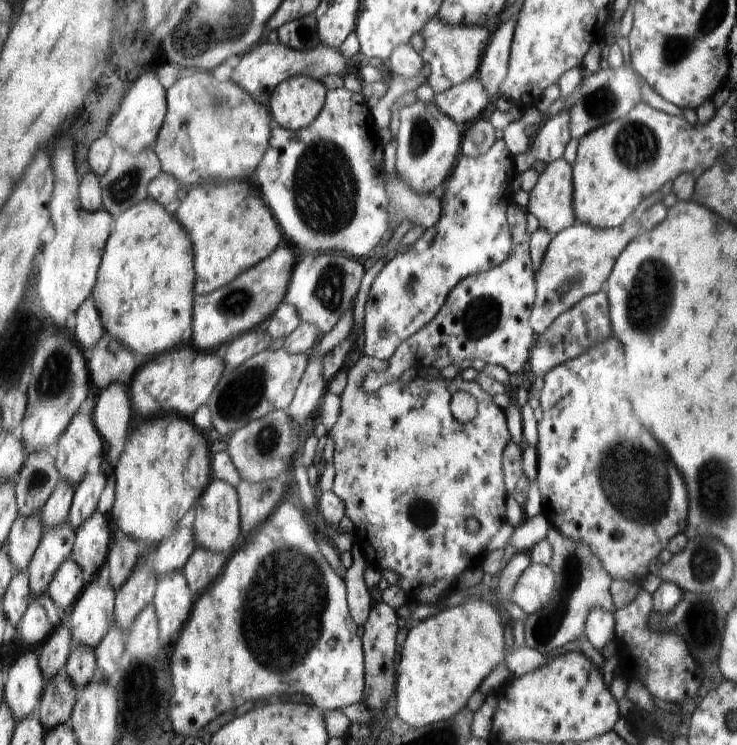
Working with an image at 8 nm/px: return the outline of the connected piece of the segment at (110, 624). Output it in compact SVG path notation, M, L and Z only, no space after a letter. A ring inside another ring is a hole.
M94 579L68 614L74 638L90 648L98 648L117 625L117 590Z

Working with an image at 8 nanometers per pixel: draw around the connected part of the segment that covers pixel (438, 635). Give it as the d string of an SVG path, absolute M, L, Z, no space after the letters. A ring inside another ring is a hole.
M484 597L466 600L460 606L444 608L435 616L416 622L409 629L400 652L399 682L394 703L398 718L412 728L422 728L451 719L466 706L466 702L478 690L484 678L502 662L504 662L502 618Z

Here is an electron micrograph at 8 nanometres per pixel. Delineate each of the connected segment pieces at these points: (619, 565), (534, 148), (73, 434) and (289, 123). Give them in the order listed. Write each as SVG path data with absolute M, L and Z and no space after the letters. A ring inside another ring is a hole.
M611 336L607 341L600 342L594 349L582 353L578 358L564 362L563 365L556 366L547 374L544 380L544 388L540 395L540 410L542 410L542 420L538 421L538 442L535 446L538 452L538 474L537 483L542 497L541 516L548 521L550 527L557 528L564 538L570 540L582 540L584 544L590 546L590 552L598 558L602 570L610 576L612 580L636 580L632 576L644 576L648 572L648 562L658 556L658 552L671 544L671 541L687 529L688 518L688 491L684 482L683 473L679 468L674 468L674 462L670 454L662 448L662 444L638 422L630 400L626 398L626 378L624 378L624 352L620 341L615 336Z
M562 110L549 117L548 121L534 135L532 144L526 152L516 156L516 166L520 166L520 174L538 162L554 162L563 158L566 144L573 138L571 134L570 110Z
M76 414L55 451L62 478L78 488L88 476L96 456L102 452L104 438L98 430L94 415Z
M300 75L280 84L272 92L268 105L277 125L293 132L307 129L319 117L326 98L322 81Z

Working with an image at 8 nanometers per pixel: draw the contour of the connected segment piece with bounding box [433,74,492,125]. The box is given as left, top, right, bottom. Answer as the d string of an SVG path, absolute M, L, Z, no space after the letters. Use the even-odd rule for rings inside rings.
M477 76L436 94L433 100L444 114L461 125L470 122L492 108L492 99Z

